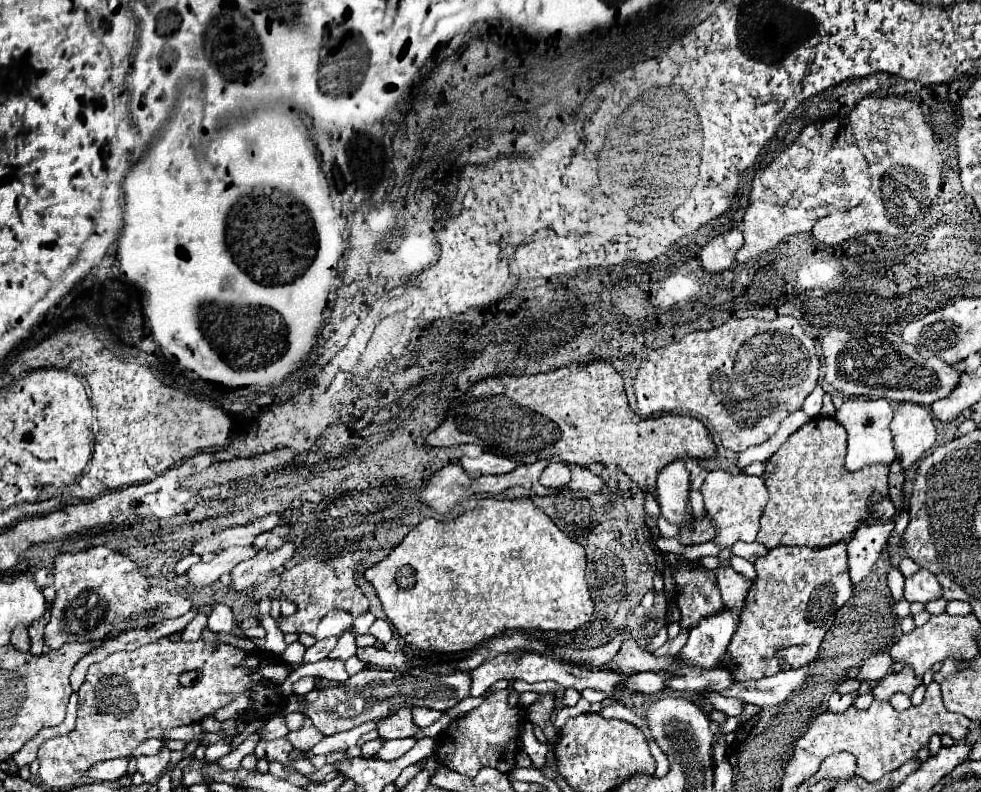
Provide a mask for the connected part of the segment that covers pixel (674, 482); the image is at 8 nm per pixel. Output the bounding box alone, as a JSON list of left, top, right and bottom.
[656,461,690,529]

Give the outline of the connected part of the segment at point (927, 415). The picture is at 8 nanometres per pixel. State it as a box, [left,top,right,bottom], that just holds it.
[890,403,936,469]

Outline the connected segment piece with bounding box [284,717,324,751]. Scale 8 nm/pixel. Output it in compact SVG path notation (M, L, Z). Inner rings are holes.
M306 717L306 719L304 719L304 723L302 723L302 727L300 727L300 729L296 729L296 731L290 731L284 739L288 739L288 741L292 743L292 747L294 747L294 749L308 751L308 749L312 749L318 741L322 741L322 739L324 739L324 735L322 735L318 729L314 729L312 721Z

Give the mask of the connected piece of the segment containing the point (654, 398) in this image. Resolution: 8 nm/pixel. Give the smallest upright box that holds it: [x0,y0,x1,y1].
[634,315,820,451]

